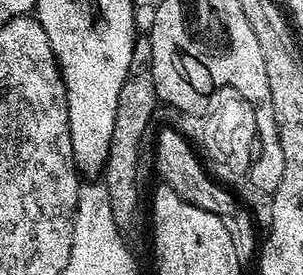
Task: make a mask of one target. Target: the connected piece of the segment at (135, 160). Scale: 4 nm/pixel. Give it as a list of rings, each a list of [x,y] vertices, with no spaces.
[[[141,37],[133,46],[133,64],[127,81],[123,81],[123,89],[119,89],[119,109],[115,109],[111,149],[103,168],[103,182],[109,194],[111,213],[115,217],[115,225],[123,233],[129,233],[136,225],[137,214],[141,211],[141,142],[145,139],[145,130],[148,129],[157,107],[159,108],[159,100],[149,61],[149,40]]]

